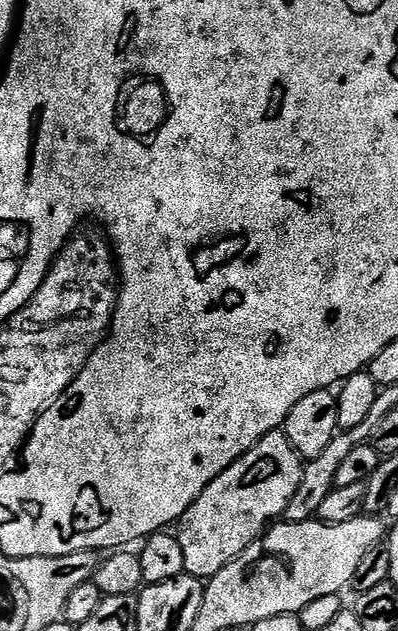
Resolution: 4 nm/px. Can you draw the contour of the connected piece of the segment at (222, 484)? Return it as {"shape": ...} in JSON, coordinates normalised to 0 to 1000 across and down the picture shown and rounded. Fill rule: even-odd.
{"shape":[[[709,681],[673,686],[583,739],[573,739],[573,745],[543,756],[518,772],[513,783],[503,783],[492,796],[482,796],[482,802],[460,815],[445,832],[442,848],[462,872],[467,906],[500,916],[525,916],[563,903],[573,891],[583,891],[611,872],[633,865],[641,856],[681,835],[683,827],[716,813],[724,796],[734,796],[734,783],[744,783],[744,770],[754,770],[761,740],[759,724]]]}

